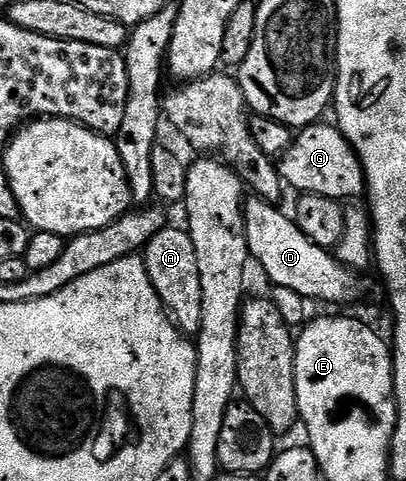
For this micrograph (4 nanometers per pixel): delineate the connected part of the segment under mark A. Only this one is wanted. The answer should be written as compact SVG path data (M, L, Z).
M173 224L166 225L143 247L143 261L155 292L165 305L166 314L182 334L197 335L203 320L203 288L199 285L199 259L195 256L195 244L188 229L176 230Z

